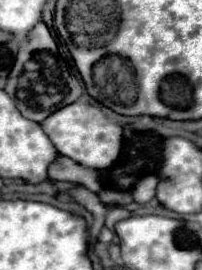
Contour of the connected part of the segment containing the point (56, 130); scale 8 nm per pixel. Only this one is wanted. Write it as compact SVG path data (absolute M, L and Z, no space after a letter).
M74 102L70 106L64 106L60 110L56 110L56 114L50 114L44 122L40 122L42 130L48 134L48 138L52 140L52 144L56 146L56 150L68 158L72 158L74 162L88 166L88 168L98 168L98 170L106 170L112 168L124 148L124 130L122 126L110 122L100 108L92 106L92 104L84 104L84 102Z

